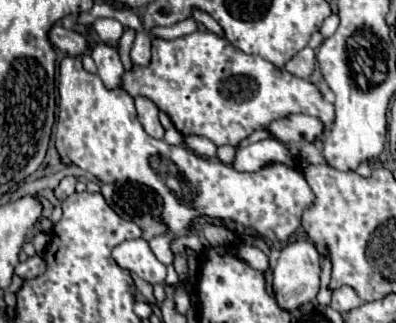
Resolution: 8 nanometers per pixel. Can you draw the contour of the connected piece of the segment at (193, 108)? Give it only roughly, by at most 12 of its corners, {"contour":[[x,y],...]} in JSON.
{"contour":[[226,38],[152,40],[124,72],[184,134],[238,144],[334,106]]}

